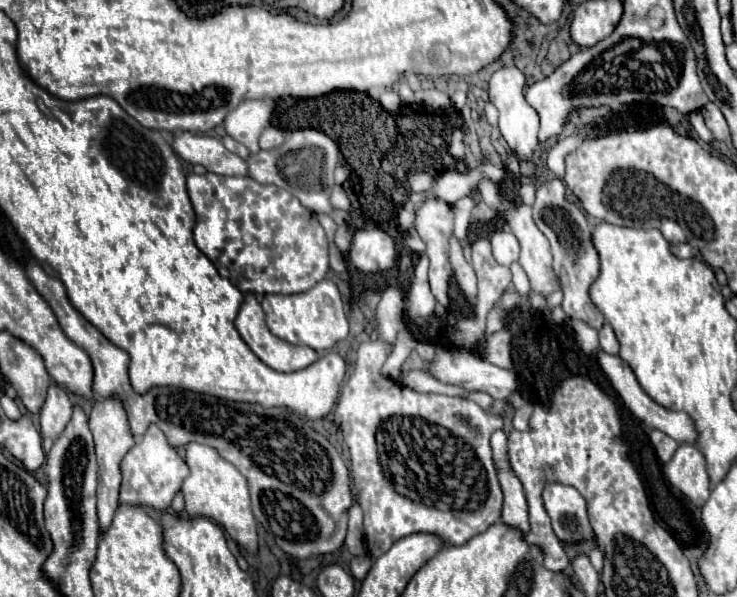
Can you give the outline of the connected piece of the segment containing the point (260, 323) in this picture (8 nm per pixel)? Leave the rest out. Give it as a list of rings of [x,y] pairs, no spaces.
[[[245,293],[245,301],[235,317],[235,327],[241,335],[241,339],[249,345],[249,349],[265,363],[269,365],[271,369],[275,371],[281,371],[281,373],[293,373],[293,371],[299,371],[299,369],[305,369],[309,367],[311,363],[315,363],[319,359],[317,351],[313,351],[311,347],[299,347],[299,345],[291,345],[275,335],[271,335],[271,331],[267,329],[265,325],[265,315],[263,315],[263,309],[259,305],[259,301],[255,299],[253,293]]]

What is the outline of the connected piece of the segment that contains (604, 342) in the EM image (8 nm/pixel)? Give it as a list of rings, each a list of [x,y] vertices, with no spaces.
[[[605,323],[601,329],[599,329],[599,345],[605,353],[611,353],[611,355],[617,355],[619,353],[619,341],[611,329],[609,323]]]

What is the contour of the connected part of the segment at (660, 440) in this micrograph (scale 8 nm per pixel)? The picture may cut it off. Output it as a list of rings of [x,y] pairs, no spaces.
[[[657,429],[649,433],[649,439],[651,439],[651,443],[653,443],[655,451],[657,451],[659,461],[661,461],[663,465],[669,463],[669,461],[671,461],[671,455],[675,455],[679,443],[675,443],[671,437],[667,437],[665,433],[661,433],[661,431],[657,431]]]

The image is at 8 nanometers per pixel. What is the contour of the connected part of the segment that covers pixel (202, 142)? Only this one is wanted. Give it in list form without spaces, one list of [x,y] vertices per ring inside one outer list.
[[[173,133],[173,151],[191,165],[203,165],[217,175],[247,175],[247,163],[229,153],[219,137],[203,133]]]

